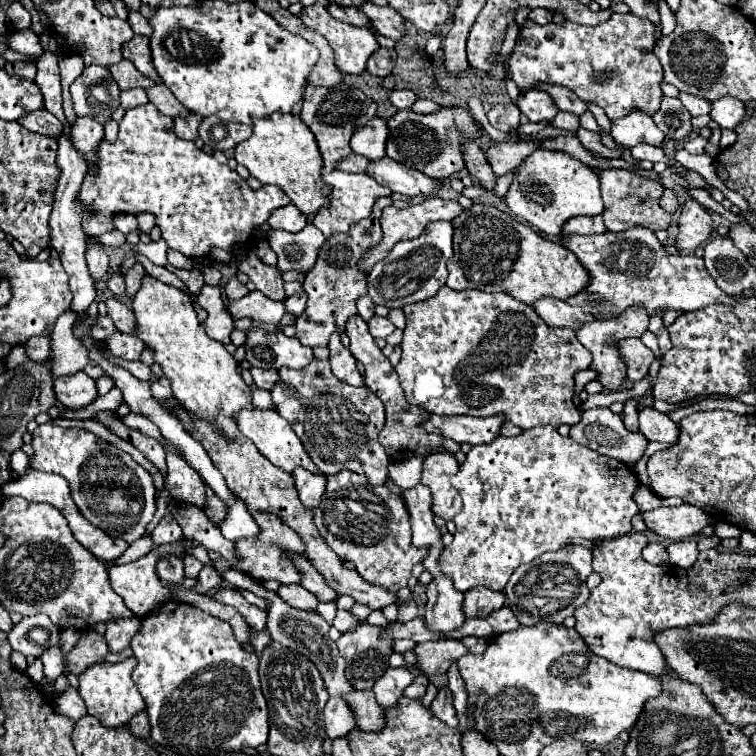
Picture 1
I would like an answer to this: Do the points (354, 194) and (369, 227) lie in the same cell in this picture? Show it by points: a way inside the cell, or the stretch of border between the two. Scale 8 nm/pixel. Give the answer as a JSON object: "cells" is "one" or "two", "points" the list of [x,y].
{"cells":"two","points":[[327,239],[331,238],[332,234],[335,233],[348,233],[350,226],[370,216],[373,205],[375,205],[378,198],[390,196]]}

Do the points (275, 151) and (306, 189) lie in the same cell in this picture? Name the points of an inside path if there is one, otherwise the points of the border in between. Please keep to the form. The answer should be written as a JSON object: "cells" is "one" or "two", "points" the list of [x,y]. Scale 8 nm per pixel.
{"cells":"one","points":[[295,161],[302,176]]}

